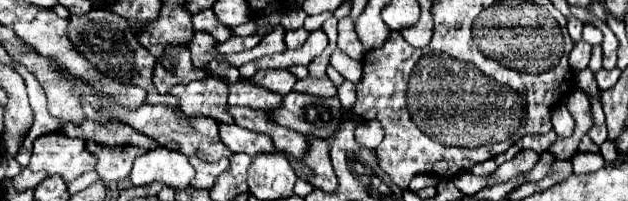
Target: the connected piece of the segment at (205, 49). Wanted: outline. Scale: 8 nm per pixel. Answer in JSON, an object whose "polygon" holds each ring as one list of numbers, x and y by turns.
{"polygon":[[195,33,195,37,191,39,191,55,193,55,193,65,195,67,205,67,209,69,209,75,217,75,219,79,229,79,231,83,237,83,239,79,239,71,237,67,229,65,221,53,215,51,215,45,219,41,215,37,211,37,209,33]]}

